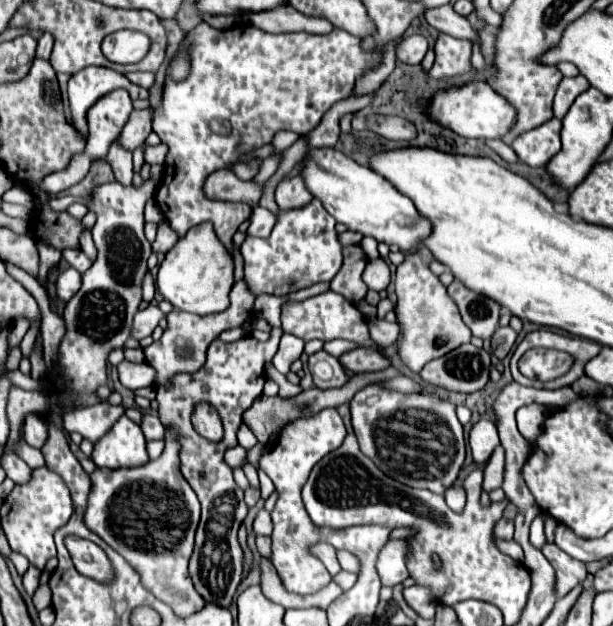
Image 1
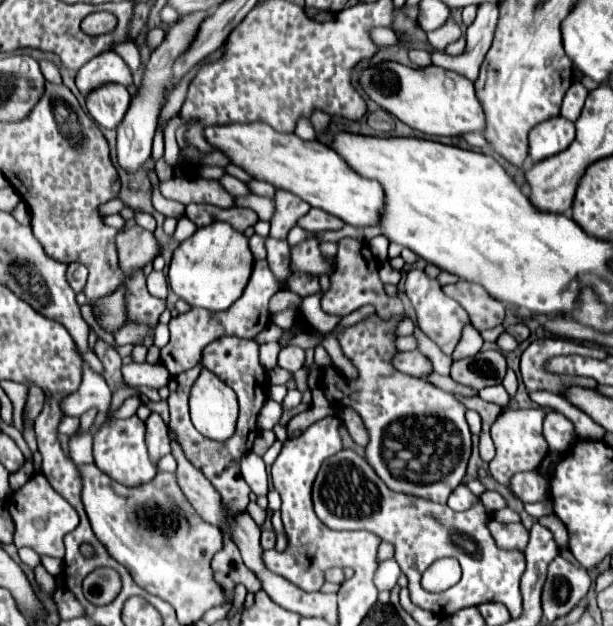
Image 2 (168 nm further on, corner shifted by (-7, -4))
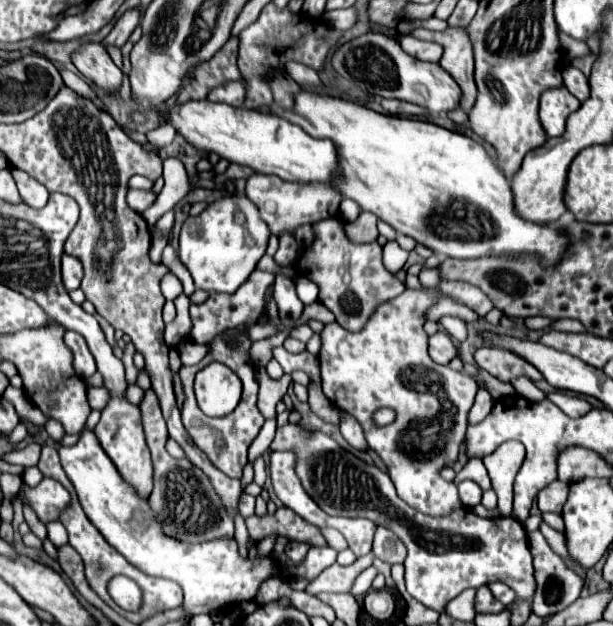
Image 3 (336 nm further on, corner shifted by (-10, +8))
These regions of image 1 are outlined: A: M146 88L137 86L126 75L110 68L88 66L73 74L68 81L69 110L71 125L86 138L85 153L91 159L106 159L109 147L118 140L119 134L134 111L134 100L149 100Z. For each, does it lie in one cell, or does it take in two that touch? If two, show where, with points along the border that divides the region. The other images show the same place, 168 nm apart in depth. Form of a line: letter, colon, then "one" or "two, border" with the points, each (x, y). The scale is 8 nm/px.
A: two, border (133, 100), (124, 88), (113, 89), (104, 95), (86, 112), (87, 137)

